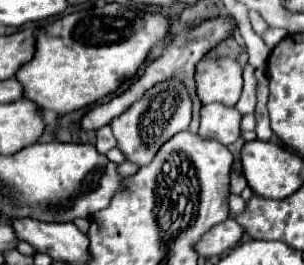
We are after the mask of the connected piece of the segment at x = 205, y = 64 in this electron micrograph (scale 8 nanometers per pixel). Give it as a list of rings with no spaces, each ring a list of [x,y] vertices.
[[[203,59],[195,69],[197,97],[201,105],[221,103],[233,107],[243,89],[241,67],[235,59]]]

